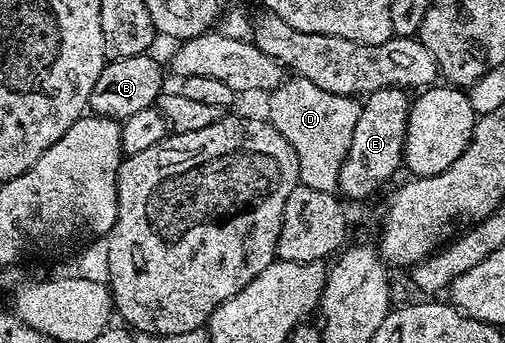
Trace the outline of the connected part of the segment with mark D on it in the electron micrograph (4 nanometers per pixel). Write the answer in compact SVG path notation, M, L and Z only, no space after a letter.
M298 77L280 83L270 92L268 99L271 100L267 103L266 122L277 128L285 141L289 141L299 162L300 184L309 189L334 192L339 186L345 153L349 153L349 141L353 141L353 129L357 129L360 100L329 93L313 85L313 81Z

